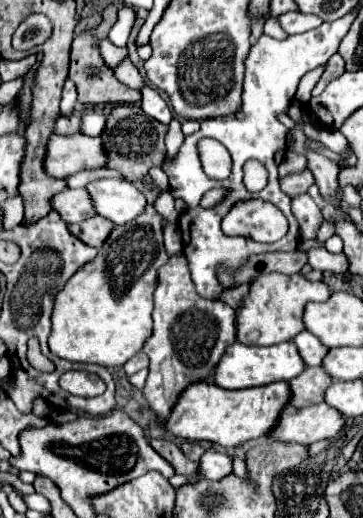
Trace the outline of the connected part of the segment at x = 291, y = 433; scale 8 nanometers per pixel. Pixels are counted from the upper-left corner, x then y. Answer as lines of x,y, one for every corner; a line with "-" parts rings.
326,402
308,408
284,408
280,424
270,434
272,440
312,444
318,440
332,440
346,424
346,416

